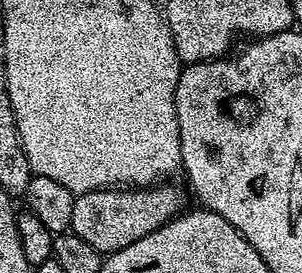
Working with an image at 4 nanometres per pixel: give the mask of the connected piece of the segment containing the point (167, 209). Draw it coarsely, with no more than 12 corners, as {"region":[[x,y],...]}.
{"region":[[160,185],[76,196],[72,234],[102,253],[127,249],[182,214]]}

